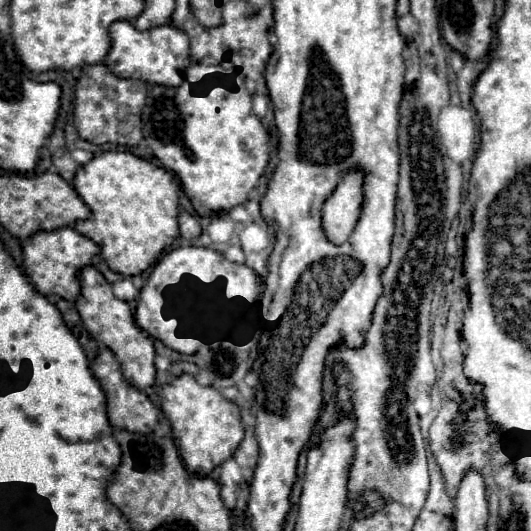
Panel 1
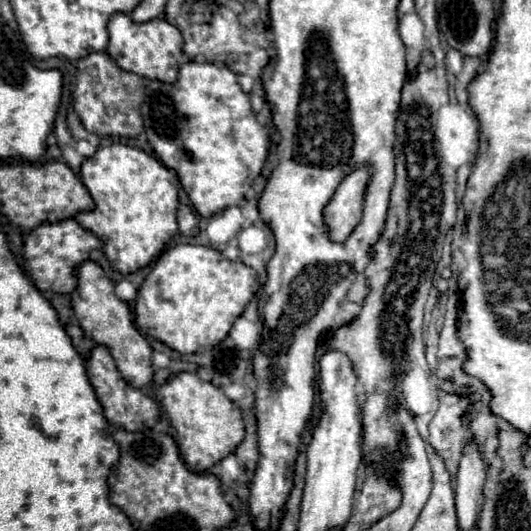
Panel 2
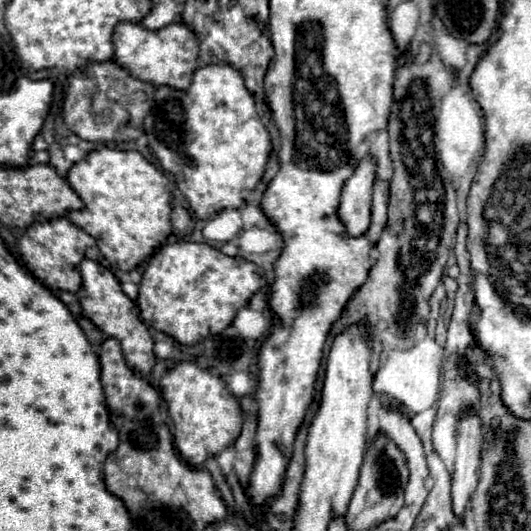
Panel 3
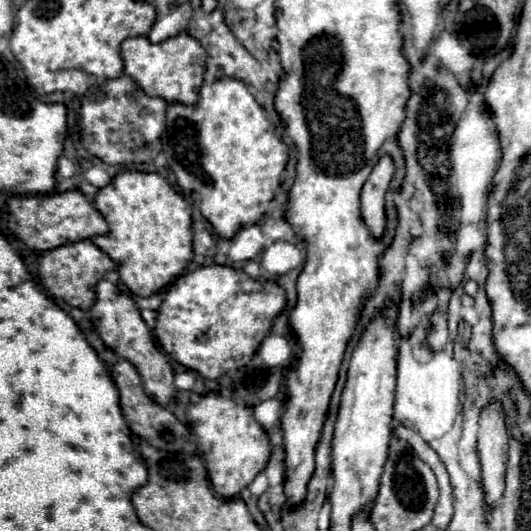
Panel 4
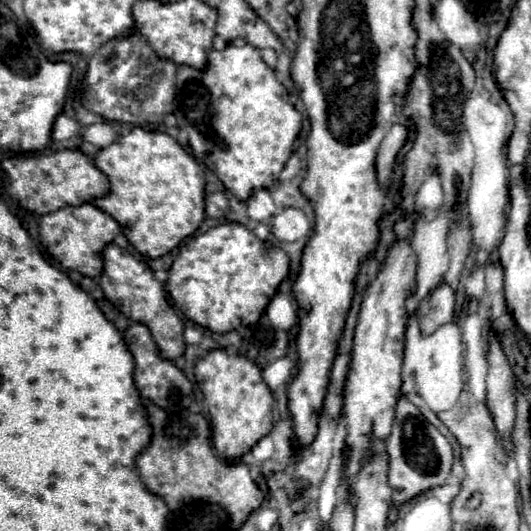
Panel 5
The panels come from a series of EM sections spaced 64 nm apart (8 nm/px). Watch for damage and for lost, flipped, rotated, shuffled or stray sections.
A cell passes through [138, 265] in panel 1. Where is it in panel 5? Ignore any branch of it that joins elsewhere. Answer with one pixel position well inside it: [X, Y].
[158, 196]

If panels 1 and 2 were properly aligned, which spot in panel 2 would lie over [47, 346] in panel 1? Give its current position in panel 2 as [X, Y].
[40, 349]

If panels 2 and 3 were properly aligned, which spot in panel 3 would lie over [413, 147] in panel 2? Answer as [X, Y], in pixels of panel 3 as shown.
[412, 147]

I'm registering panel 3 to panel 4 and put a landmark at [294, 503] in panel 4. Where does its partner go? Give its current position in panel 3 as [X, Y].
[266, 482]

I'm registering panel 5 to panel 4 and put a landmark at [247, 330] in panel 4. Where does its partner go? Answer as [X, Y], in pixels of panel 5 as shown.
[255, 292]

